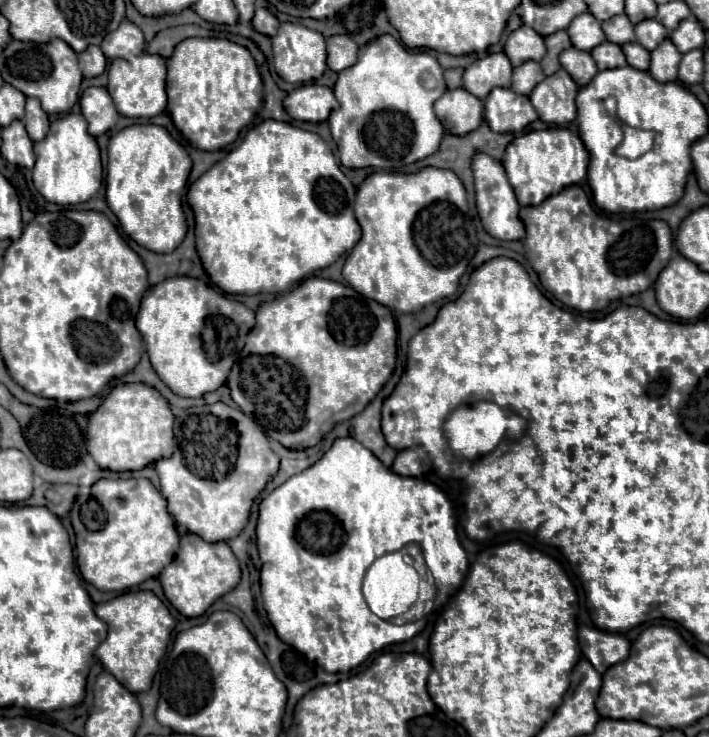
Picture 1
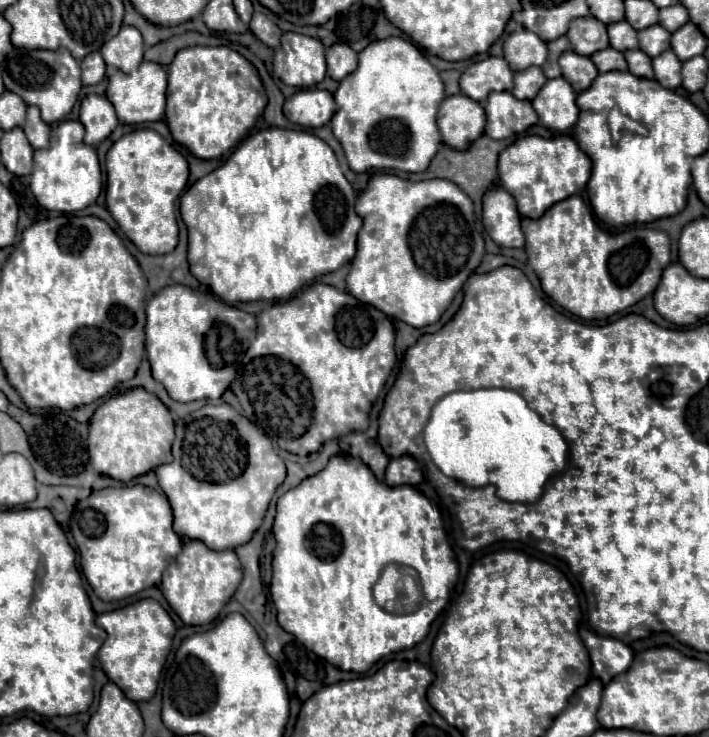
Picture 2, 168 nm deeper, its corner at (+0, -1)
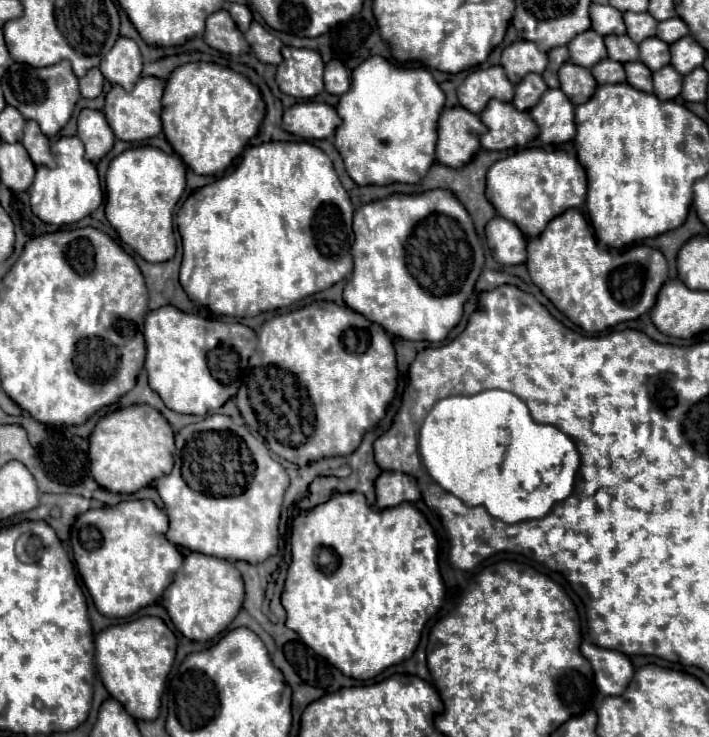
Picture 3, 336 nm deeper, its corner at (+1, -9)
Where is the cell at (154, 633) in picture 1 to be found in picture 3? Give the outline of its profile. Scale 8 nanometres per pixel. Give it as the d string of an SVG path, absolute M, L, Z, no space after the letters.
M139 617L135 621L103 629L95 637L95 645L95 665L111 697L115 697L135 719L157 719L165 681L173 667L177 651L177 639L173 631L159 617Z

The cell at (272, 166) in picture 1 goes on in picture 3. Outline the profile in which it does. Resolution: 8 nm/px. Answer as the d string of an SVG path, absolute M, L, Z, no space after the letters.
M271 141L271 143L257 145L257 147L249 147L231 173L227 173L225 177L217 179L215 183L205 185L205 187L197 189L195 193L191 193L177 213L177 229L179 229L181 241L183 241L183 263L181 263L181 275L179 275L181 287L185 289L187 297L193 303L207 307L217 317L255 317L265 311L289 307L307 295L329 289L331 285L343 281L353 271L351 219L353 219L353 205L349 201L349 195L343 189L343 185L339 183L331 159L319 147L315 147L307 141L289 141L289 143Z

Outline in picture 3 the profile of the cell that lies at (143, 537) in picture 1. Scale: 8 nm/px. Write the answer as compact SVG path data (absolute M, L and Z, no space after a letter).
M123 501L113 509L91 509L77 517L71 527L71 547L83 583L97 607L105 617L131 617L139 609L153 605L161 599L163 591L173 581L173 575L183 565L183 555L173 543L167 541L167 515L153 501Z

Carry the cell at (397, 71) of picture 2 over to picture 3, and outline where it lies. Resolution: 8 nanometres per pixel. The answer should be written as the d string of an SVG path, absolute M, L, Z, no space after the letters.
M379 55L363 61L357 69L353 69L351 89L337 103L337 113L343 119L343 125L337 129L337 151L343 157L349 177L357 185L419 183L435 161L437 119L443 103L445 95L427 69L397 67Z

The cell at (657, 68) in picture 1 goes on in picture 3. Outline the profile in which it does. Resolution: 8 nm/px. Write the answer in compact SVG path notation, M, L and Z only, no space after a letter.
M671 65L653 73L653 93L659 95L659 99L663 101L675 99L681 93L681 85L683 77Z

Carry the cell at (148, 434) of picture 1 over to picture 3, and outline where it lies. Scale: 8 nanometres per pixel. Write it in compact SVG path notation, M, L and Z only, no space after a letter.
M131 405L105 415L89 437L91 475L99 487L113 493L135 493L151 481L171 473L173 467L173 431L167 419L149 405Z

